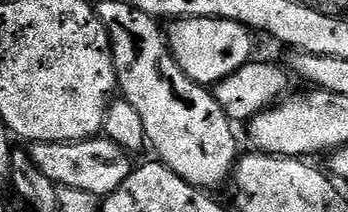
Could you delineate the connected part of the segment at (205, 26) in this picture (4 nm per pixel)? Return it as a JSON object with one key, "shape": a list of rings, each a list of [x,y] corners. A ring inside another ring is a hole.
{"shape":[[[185,16],[183,20],[171,21],[167,27],[166,39],[172,57],[196,84],[214,86],[222,82],[222,78],[234,74],[234,70],[238,70],[253,59],[254,36],[244,24],[205,16]]]}

